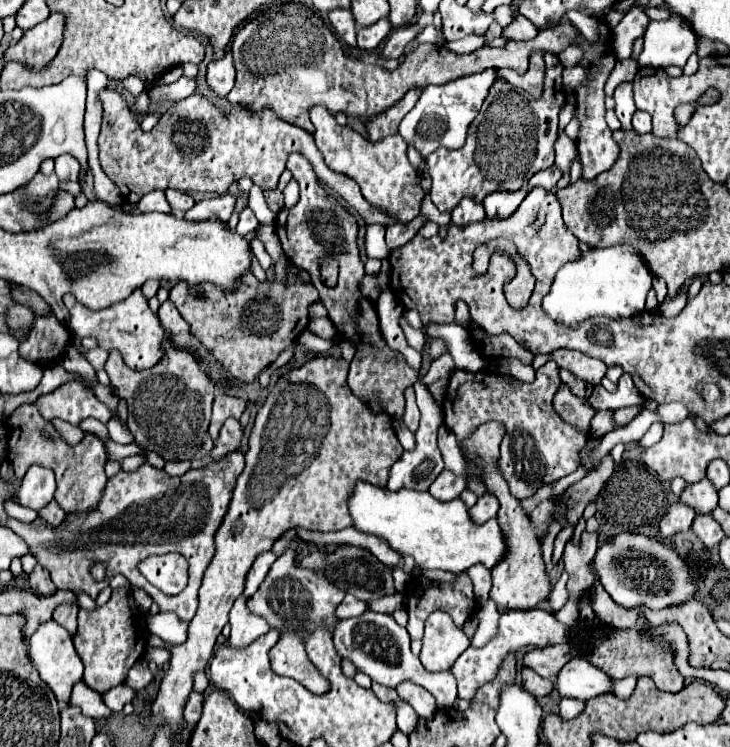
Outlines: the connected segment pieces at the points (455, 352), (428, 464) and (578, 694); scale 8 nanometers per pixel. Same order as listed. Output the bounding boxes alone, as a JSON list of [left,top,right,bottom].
[[427,324,483,372],[387,380,445,492],[555,658,613,700]]

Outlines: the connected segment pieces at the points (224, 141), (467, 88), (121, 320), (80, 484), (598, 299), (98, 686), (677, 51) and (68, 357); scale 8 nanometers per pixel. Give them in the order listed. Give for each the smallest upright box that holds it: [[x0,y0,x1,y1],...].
[[97,88,395,226],[399,70,495,158],[63,288,173,370],[5,404,107,512],[541,244,653,328],[73,588,149,690],[637,14,697,68],[61,348,97,380]]

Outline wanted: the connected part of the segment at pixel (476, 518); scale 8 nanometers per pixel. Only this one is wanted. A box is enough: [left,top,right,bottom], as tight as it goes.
[469,494,499,524]

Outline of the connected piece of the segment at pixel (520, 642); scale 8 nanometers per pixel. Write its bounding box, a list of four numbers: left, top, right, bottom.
[451,610,569,698]

